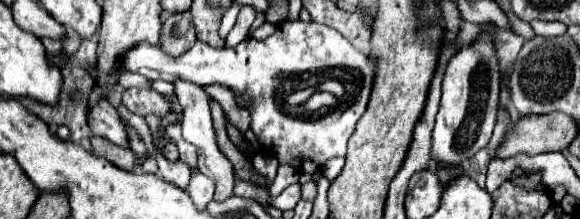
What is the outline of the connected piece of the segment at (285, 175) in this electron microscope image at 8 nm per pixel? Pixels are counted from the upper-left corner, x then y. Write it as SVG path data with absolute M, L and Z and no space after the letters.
M281 164L279 166L279 172L277 172L277 178L273 180L273 184L267 188L269 190L269 196L275 198L279 196L287 186L299 182L299 172L293 168L293 166L287 166L287 164Z

